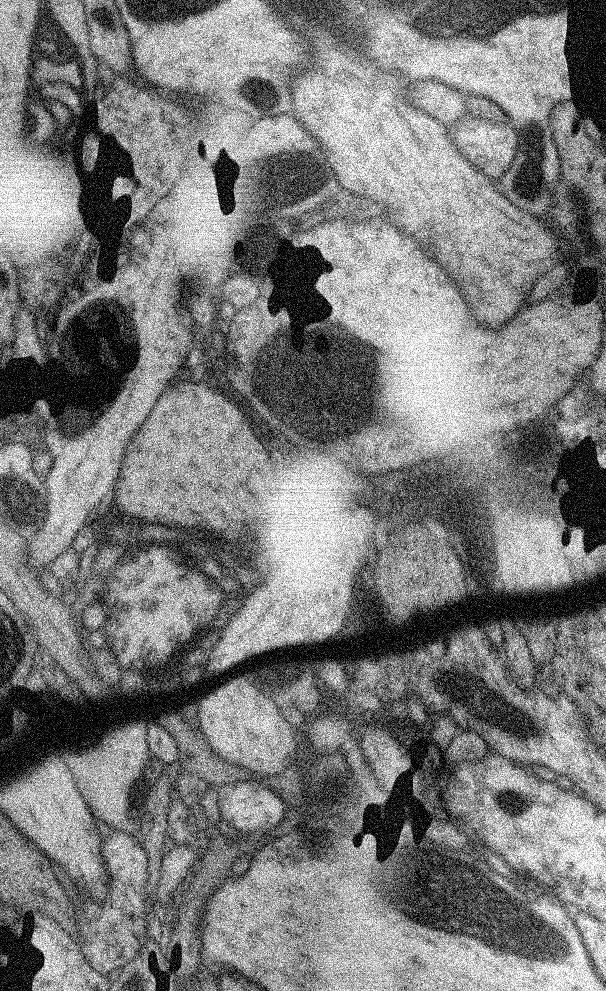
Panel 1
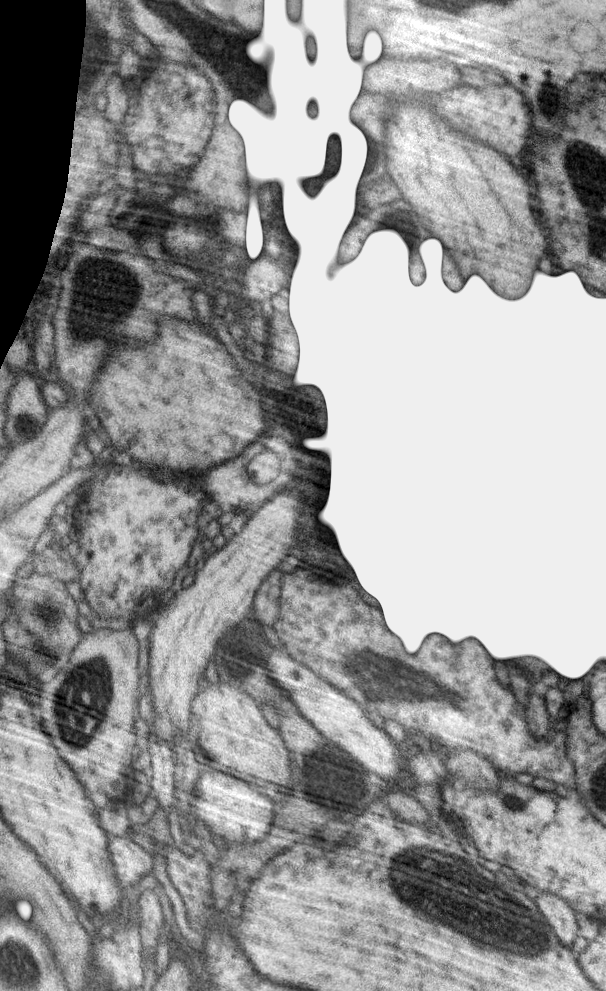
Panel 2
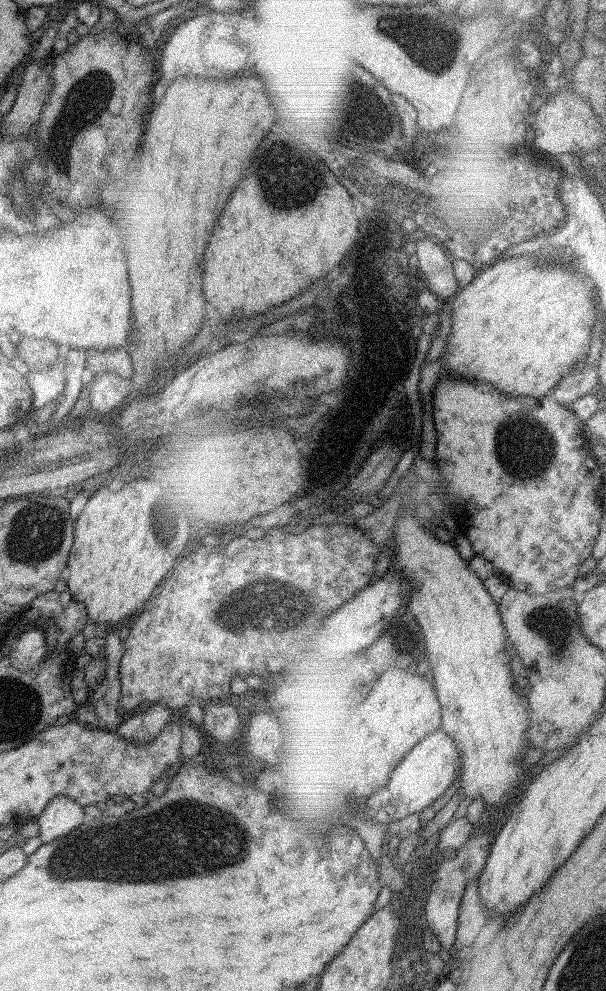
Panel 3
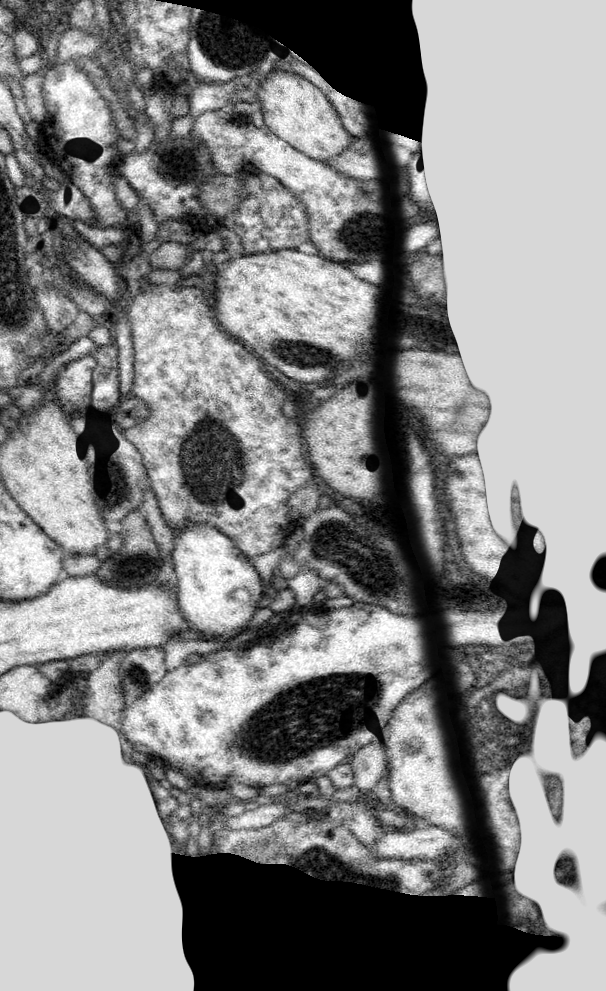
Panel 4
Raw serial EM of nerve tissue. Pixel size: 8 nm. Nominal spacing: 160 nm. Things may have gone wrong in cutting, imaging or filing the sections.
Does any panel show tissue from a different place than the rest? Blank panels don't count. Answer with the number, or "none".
none

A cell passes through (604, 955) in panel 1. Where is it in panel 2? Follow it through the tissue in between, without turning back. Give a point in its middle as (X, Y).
(559, 916)

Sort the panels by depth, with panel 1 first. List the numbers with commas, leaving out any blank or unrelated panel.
1, 2, 3, 4

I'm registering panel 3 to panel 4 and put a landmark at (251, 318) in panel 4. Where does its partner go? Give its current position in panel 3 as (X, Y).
(137, 603)

